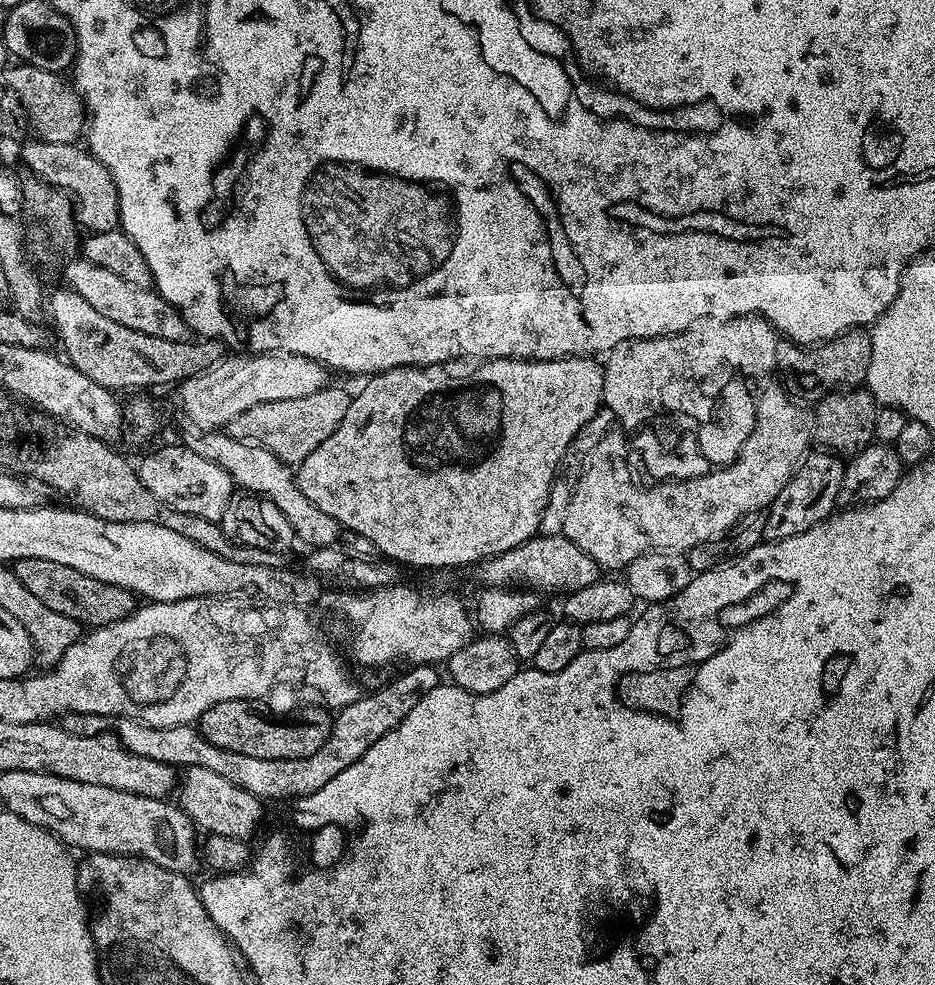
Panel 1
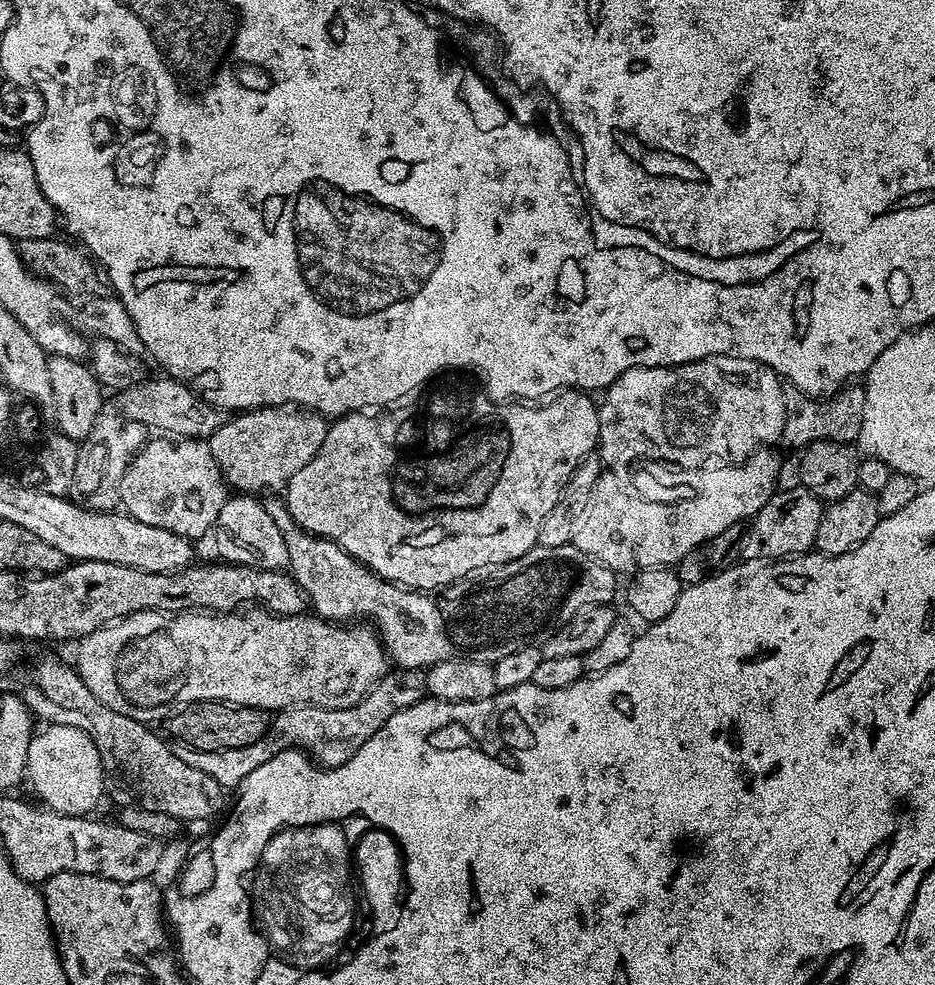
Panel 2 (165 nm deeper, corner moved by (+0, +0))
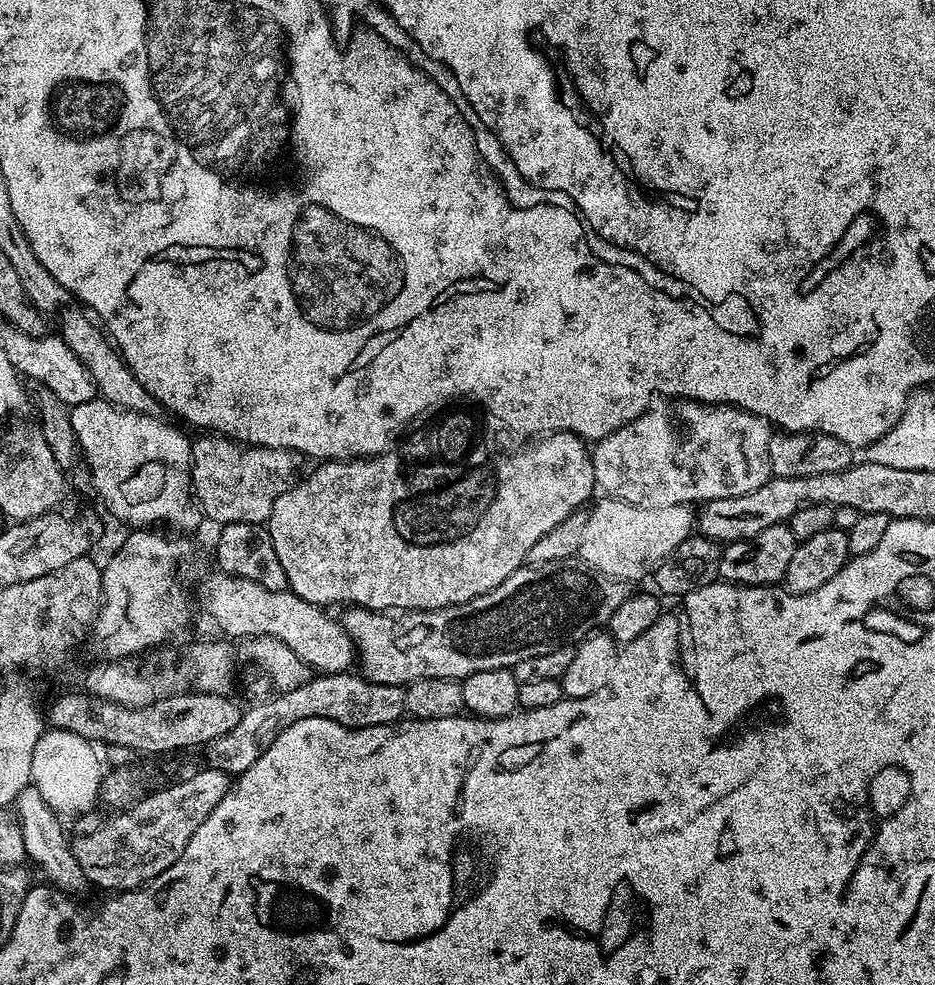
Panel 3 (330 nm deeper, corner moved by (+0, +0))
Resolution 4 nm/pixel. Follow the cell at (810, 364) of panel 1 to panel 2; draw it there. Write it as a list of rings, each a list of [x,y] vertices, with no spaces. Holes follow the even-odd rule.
[[[852,382],[832,393],[823,402],[806,398],[803,392],[789,387],[784,397],[786,418],[784,419],[783,443],[795,450],[803,450],[819,440],[837,440],[843,444],[859,441],[864,417],[864,390],[859,383]]]

